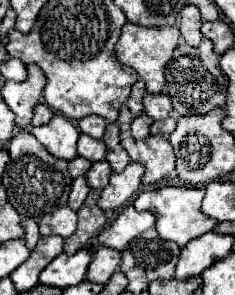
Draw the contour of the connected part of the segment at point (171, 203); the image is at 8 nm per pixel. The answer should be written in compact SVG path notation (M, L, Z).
M163 187L163 189L155 189L155 191L145 191L139 193L137 199L133 201L133 207L137 211L151 211L155 215L155 229L159 233L161 239L165 241L173 241L179 247L185 247L187 241L193 241L205 233L209 233L217 223L201 213L201 199L203 199L203 189L197 187Z

